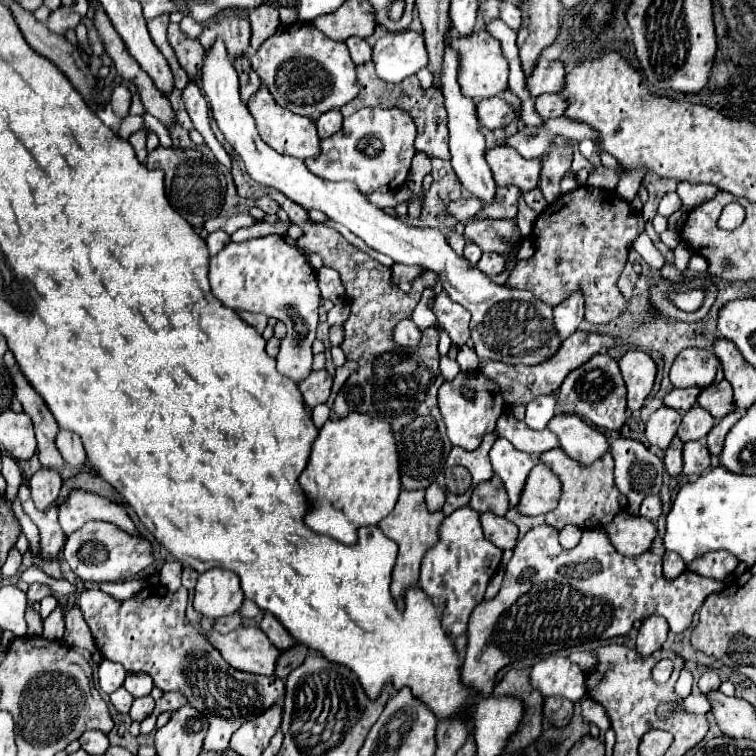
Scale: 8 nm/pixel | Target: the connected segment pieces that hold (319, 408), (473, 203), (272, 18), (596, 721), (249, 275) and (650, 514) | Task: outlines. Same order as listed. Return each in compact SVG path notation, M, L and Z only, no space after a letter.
M326 403L317 405L315 408L313 408L312 420L315 426L320 429L323 424L329 419L330 414L331 409Z
M459 198L457 202L449 202L447 204L447 212L451 216L455 216L455 220L469 220L481 208L483 208L483 202L479 202L477 198Z
M261 4L259 8L255 8L249 16L251 20L251 52L257 52L259 46L277 32L279 28L279 12L269 6L269 4Z
M585 694L585 698L581 700L581 716L583 716L583 720L585 720L589 726L597 726L603 734L609 730L609 718L607 718L603 706L597 704L597 702L593 702L587 694Z
M279 234L253 238L245 242L227 244L209 262L209 282L213 294L233 310L263 312L285 322L287 338L281 342L277 354L277 370L299 384L312 372L312 344L319 322L317 308L321 292L317 288L317 274L303 254L285 242Z
M647 496L647 498L641 502L639 516L645 516L647 520L659 518L659 516L661 516L661 500L659 500L659 496Z

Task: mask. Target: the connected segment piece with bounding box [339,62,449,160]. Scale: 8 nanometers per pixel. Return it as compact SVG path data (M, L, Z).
M365 62L357 66L357 80L361 84L361 90L357 94L357 98L353 98L349 104L345 104L341 110L341 114L347 118L353 112L357 112L363 106L383 106L383 108L401 108L405 110L415 126L417 126L417 140L415 140L415 148L427 152L431 158L443 158L449 160L449 146L447 146L447 112L443 106L443 94L435 88L421 88L417 76L405 78L401 84L387 84L381 82L375 74L373 62Z

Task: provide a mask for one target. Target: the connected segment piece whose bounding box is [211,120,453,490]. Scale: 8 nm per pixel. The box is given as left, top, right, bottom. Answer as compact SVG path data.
M211 120L211 128L217 136L217 140L223 144L227 154L231 156L231 174L237 186L239 196L243 198L261 198L271 196L281 204L281 208L289 214L291 222L301 226L303 234L295 240L297 250L307 254L319 254L323 258L323 266L329 266L341 274L341 280L347 288L347 304L351 304L351 316L345 322L345 340L341 344L341 350L345 352L347 360L355 360L359 364L359 370L347 378L343 388L339 390L333 412L339 418L349 416L351 412L363 412L379 420L387 420L393 430L393 438L397 444L399 454L399 474L401 474L401 488L403 490L425 490L429 488L439 470L443 470L443 462L447 460L447 454L451 452L453 444L449 442L445 434L445 424L441 420L439 408L437 408L437 390L443 384L441 372L439 372L439 330L435 326L423 330L421 344L415 350L407 350L397 346L391 340L391 332L395 324L403 318L409 318L421 298L421 292L427 286L435 284L435 272L421 274L413 286L411 292L401 292L399 286L391 284L391 268L383 266L381 262L373 260L369 254L361 252L353 244L349 244L335 228L329 228L325 224L317 224L309 218L309 212L291 202L285 194L261 186L253 182L241 162L241 158L231 150L231 146L225 142L223 134L217 130L215 122Z

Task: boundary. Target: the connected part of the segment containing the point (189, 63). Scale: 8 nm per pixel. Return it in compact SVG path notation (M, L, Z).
M169 24L169 34L167 40L171 48L175 50L175 56L181 64L181 68L187 72L191 82L199 80L201 68L203 68L203 58L205 58L205 48L197 40L189 40L179 32L179 24Z

